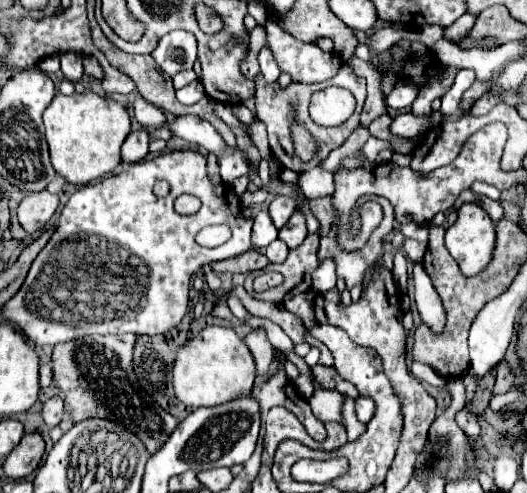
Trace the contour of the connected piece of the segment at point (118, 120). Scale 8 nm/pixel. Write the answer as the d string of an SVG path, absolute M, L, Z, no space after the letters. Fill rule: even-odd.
M92 90L84 94L56 94L44 110L46 140L54 170L74 186L86 186L110 174L120 164L120 146L130 134L130 116L122 104L102 98Z

